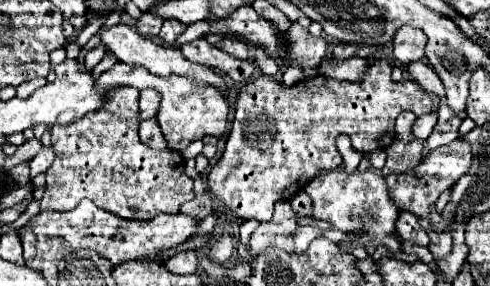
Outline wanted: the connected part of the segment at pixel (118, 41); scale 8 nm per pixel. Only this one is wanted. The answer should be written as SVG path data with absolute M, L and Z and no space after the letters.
M115 24L103 32L99 32L99 38L103 44L109 46L109 50L117 56L119 62L125 62L125 64L133 64L133 66L143 66L147 68L151 74L157 74L157 76L173 76L173 74L179 74L179 76L187 76L187 78L195 78L195 80L201 80L201 82L207 82L211 86L217 86L219 90L227 92L227 86L221 78L221 74L217 74L215 70L207 68L207 66L201 66L201 64L195 64L195 62L189 62L179 48L171 48L171 46L161 46L161 44L155 44L151 38L145 38L143 34L139 34L135 28L127 26L127 24Z

